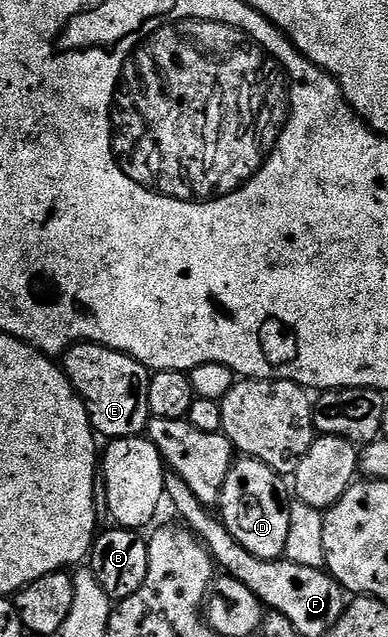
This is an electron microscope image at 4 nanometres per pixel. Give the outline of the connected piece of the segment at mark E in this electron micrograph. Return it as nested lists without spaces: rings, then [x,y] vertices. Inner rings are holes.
[[[79,343],[66,350],[60,365],[78,396],[86,402],[90,428],[99,438],[140,437],[147,432],[151,418],[148,387],[152,373],[135,357],[103,345]]]

